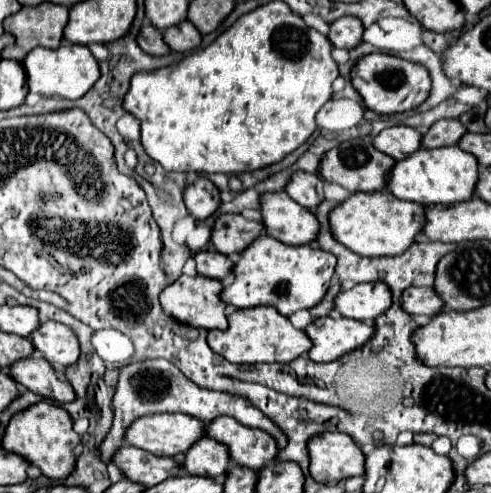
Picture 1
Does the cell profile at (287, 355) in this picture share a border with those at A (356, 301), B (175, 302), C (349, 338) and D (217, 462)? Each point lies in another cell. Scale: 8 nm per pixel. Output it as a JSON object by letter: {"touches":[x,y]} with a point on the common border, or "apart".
{"A":"apart","B":{"touches":[222,329]},"C":{"touches":[309,339]},"D":"apart"}

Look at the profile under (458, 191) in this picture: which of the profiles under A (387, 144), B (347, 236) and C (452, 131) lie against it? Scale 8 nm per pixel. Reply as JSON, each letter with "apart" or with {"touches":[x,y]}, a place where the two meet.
{"A":{"touches":[408,155]},"B":{"touches":[403,199]},"C":{"touches":[438,147]}}

